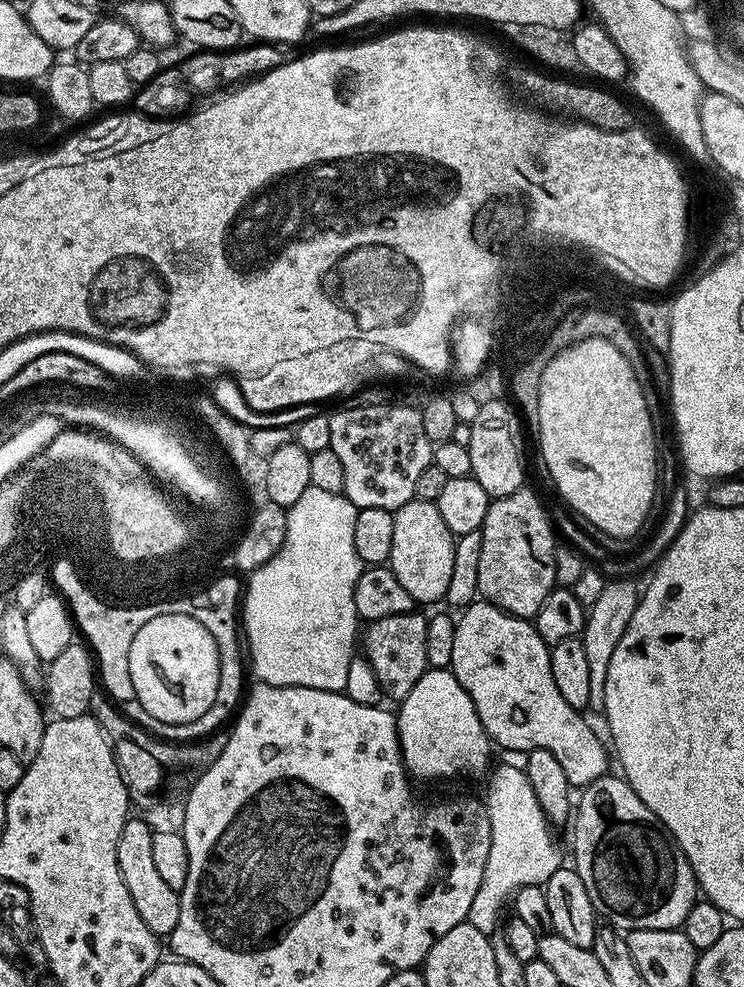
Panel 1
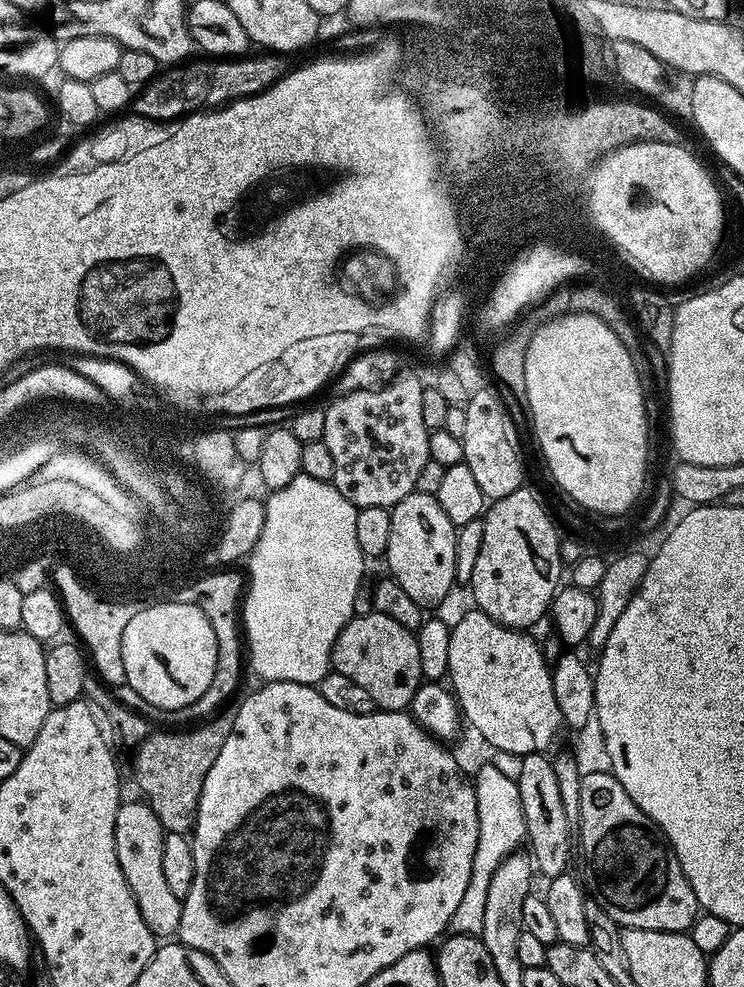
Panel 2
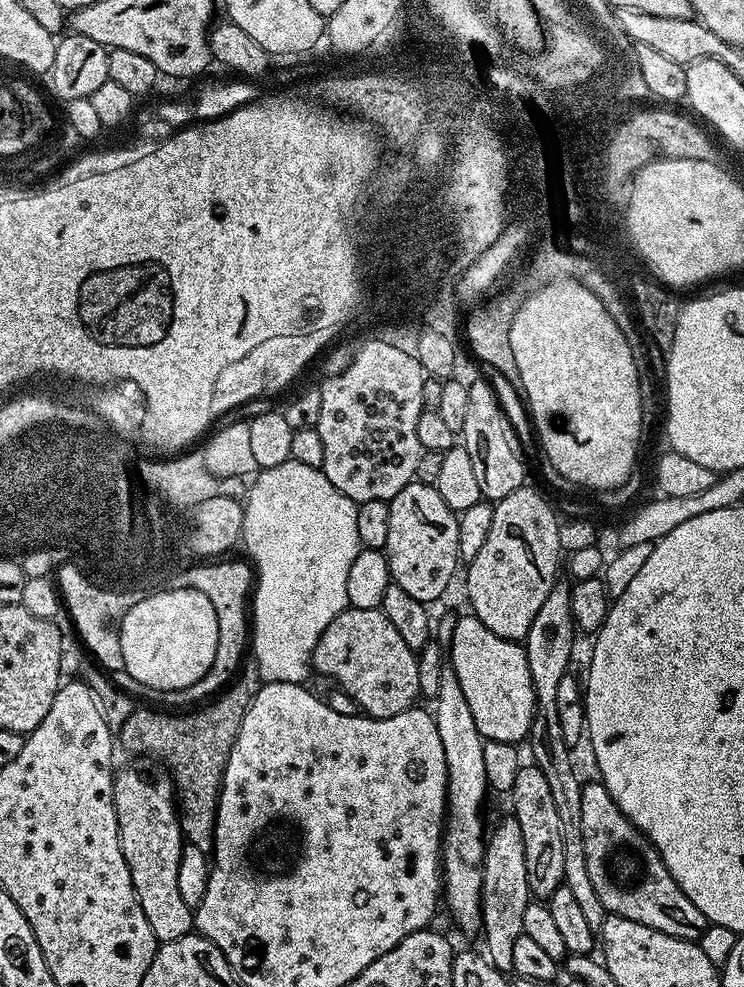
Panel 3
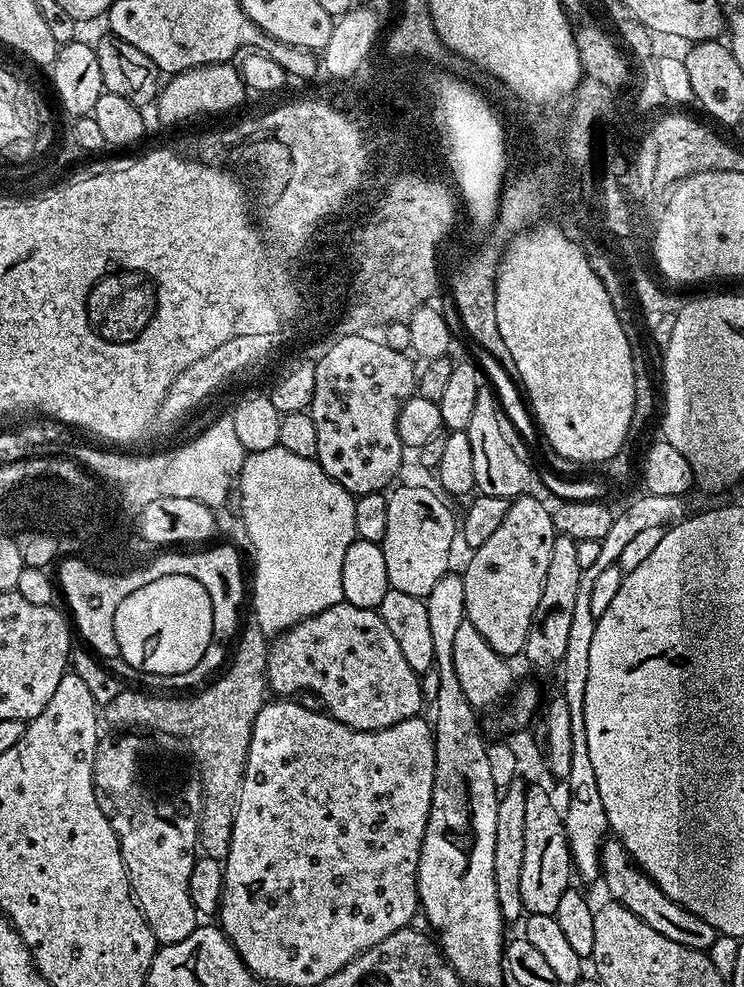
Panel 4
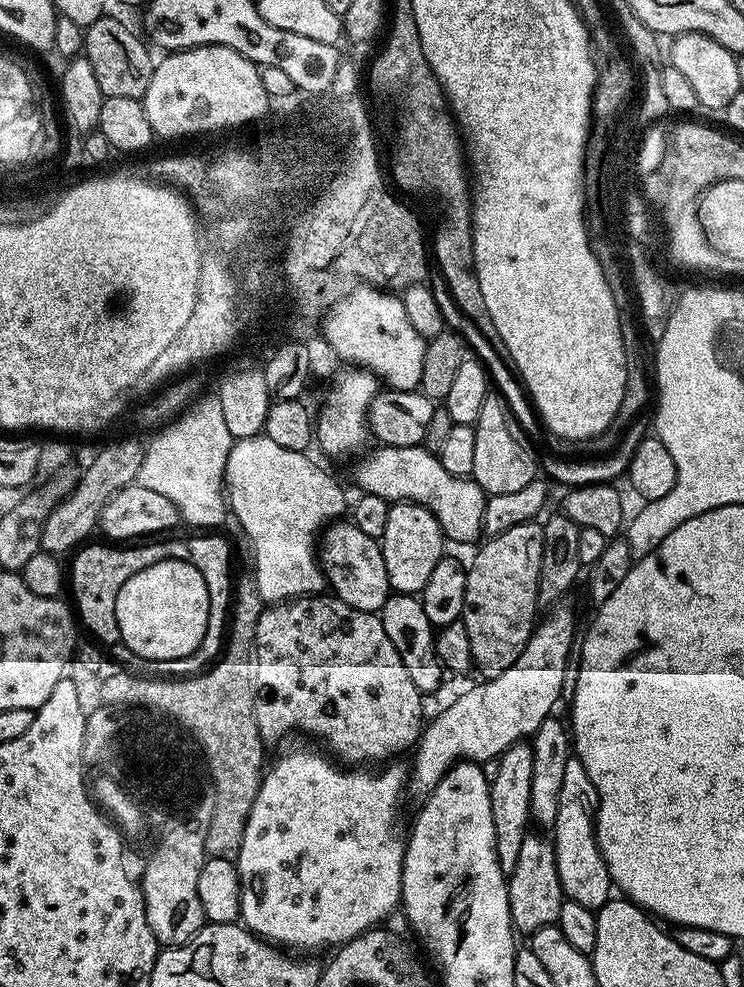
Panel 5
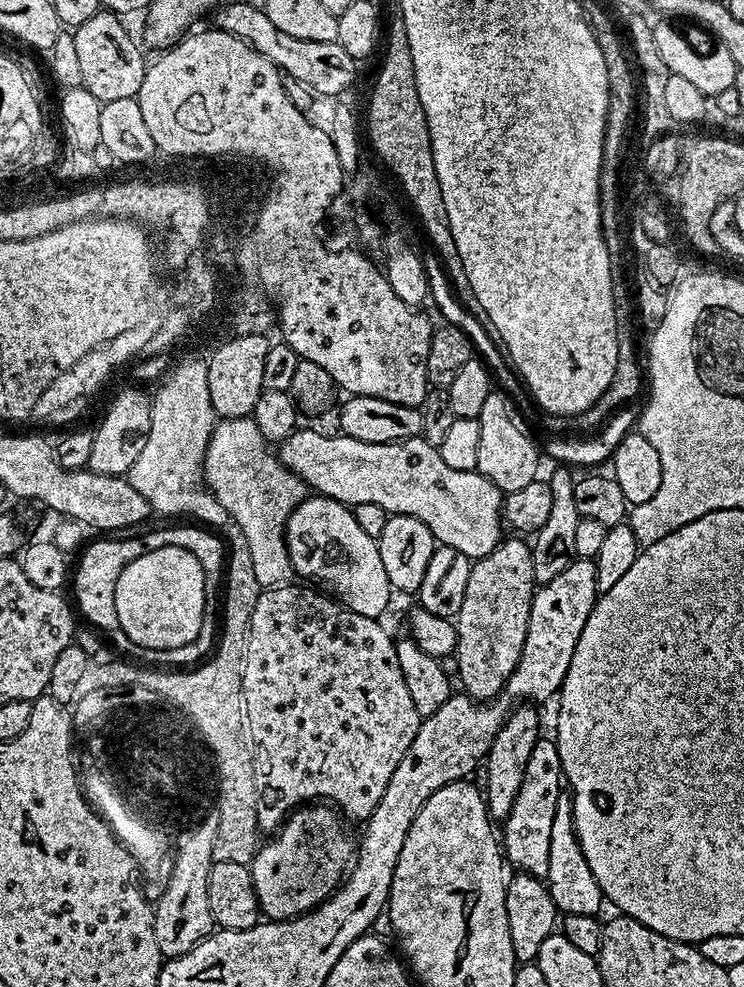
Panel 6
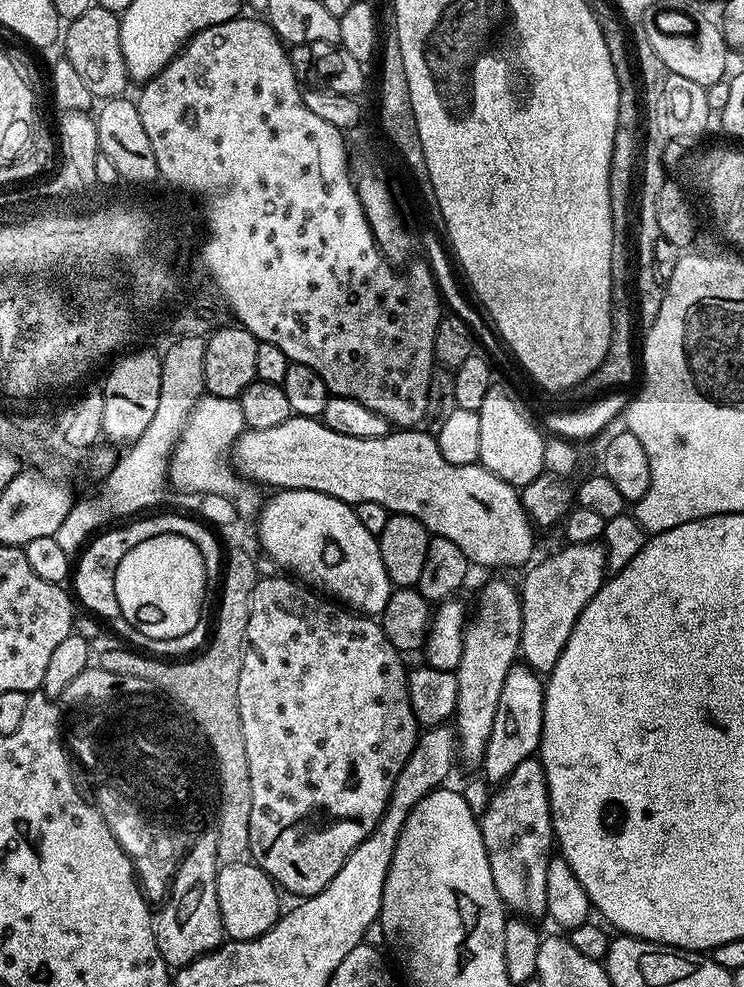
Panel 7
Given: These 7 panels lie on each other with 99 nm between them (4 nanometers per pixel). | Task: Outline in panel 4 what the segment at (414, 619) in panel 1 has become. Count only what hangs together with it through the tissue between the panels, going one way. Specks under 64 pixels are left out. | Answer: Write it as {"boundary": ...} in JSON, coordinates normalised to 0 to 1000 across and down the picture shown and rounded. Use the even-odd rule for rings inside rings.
{"boundary":[[[458,610],[444,614],[438,618],[433,618],[427,622],[422,622],[410,628],[402,628],[394,636],[386,640],[372,643],[370,647],[360,653],[360,696],[372,706],[392,707],[410,697],[414,701],[421,701],[427,708],[431,709],[434,720],[449,726],[454,732],[460,732],[465,736],[470,736],[476,740],[487,740],[488,742],[501,742],[509,738],[523,738],[535,732],[548,729],[554,725],[560,724],[566,719],[565,715],[571,712],[565,702],[565,685],[556,679],[551,679],[551,674],[546,672],[546,667],[540,664],[535,650],[530,647],[530,642],[524,642],[524,637],[519,635],[519,630],[513,630],[509,619],[503,616],[488,616],[487,614],[476,614],[466,610]]]}

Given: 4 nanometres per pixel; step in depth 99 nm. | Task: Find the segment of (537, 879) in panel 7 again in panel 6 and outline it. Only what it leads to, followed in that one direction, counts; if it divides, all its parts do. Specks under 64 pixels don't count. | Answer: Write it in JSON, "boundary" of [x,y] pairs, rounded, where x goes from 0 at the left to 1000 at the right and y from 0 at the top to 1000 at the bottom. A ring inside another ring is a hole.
{"boundary":[[[728,748],[718,756],[712,772],[707,772],[707,784],[702,784],[696,809],[691,809],[685,825],[675,832],[675,862],[681,874],[716,890],[731,890],[735,886],[739,839],[745,832],[746,815],[754,803],[755,774],[750,768],[750,756],[746,749]]]}

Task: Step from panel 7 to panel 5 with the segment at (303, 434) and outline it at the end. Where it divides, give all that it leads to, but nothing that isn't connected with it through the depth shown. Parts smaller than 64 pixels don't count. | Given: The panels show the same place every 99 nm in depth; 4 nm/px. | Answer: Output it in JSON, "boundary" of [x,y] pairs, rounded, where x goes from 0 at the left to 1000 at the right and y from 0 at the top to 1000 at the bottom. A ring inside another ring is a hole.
{"boundary":[[[505,452],[497,458],[477,467],[478,490],[485,499],[508,501],[508,505],[523,509],[566,511],[583,521],[583,525],[589,525],[589,533],[606,550],[609,547],[613,551],[629,551],[633,547],[647,546],[653,499],[640,491],[638,486],[605,480],[605,476],[594,472],[590,461],[569,452]]]}

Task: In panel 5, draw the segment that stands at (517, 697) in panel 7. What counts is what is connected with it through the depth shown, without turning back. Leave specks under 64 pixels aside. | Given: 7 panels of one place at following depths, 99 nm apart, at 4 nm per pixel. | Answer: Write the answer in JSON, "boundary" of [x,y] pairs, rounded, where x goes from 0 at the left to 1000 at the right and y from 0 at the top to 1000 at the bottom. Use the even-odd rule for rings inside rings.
{"boundary":[[[700,752],[685,756],[667,770],[668,783],[659,789],[659,825],[664,829],[664,857],[672,880],[679,886],[691,881],[700,864],[707,840],[712,835],[712,788],[718,788],[718,764],[714,753]]]}

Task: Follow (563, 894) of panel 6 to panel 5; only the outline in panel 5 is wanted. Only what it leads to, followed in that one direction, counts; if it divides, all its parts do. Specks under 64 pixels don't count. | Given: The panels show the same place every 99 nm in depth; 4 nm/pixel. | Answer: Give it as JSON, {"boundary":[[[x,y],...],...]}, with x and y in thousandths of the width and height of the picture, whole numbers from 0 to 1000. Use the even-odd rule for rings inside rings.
{"boundary":[[[772,764],[763,767],[755,784],[750,820],[746,833],[739,840],[739,850],[746,862],[746,876],[750,877],[751,896],[762,911],[776,914],[788,921],[801,923],[821,911],[823,895],[819,879],[802,857],[800,822],[805,819],[802,800],[788,784],[782,772]]]}

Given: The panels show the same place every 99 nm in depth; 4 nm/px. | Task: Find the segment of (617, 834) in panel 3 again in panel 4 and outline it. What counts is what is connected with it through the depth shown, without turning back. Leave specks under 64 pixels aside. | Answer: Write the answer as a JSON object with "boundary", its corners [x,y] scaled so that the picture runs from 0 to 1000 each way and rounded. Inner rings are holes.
{"boundary":[[[827,849],[813,850],[806,863],[806,887],[809,895],[817,899],[817,904],[827,915],[841,918],[847,926],[863,930],[868,938],[875,938],[890,946],[890,950],[901,950],[901,954],[911,954],[923,960],[931,960],[940,965],[950,965],[954,958],[960,958],[965,947],[962,940],[954,938],[938,926],[922,922],[906,910],[897,908],[884,897],[882,897],[871,887],[849,874],[847,866],[832,851]]]}

